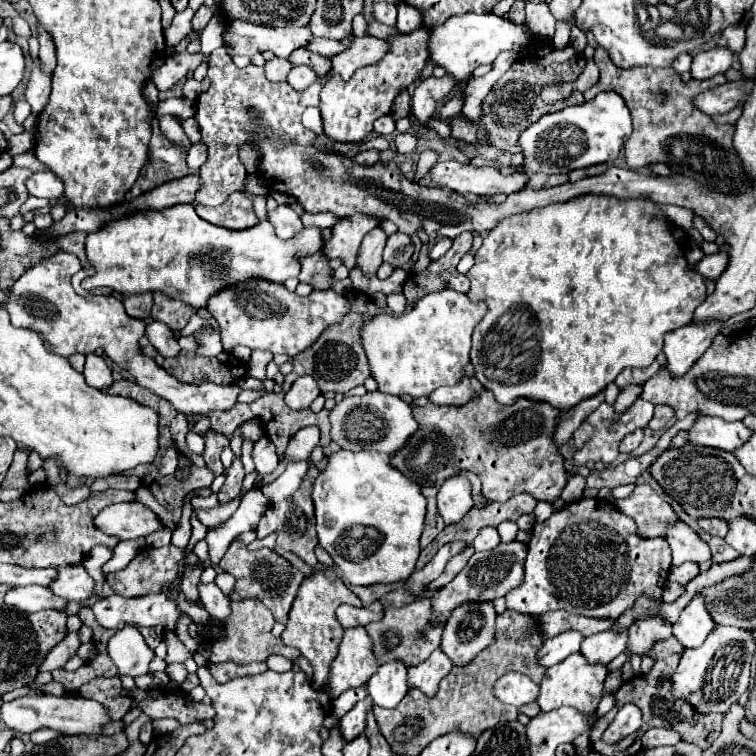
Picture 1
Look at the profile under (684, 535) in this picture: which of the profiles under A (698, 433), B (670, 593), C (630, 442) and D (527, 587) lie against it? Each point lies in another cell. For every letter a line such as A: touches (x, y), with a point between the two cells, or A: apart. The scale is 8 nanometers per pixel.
A: apart
B: apart
C: apart
D: touches (669, 548)

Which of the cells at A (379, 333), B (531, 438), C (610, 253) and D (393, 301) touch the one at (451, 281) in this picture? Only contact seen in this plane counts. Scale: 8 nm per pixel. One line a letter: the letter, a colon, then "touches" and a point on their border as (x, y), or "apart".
A: touches (438, 290)
B: apart
C: touches (468, 283)
D: touches (406, 299)

